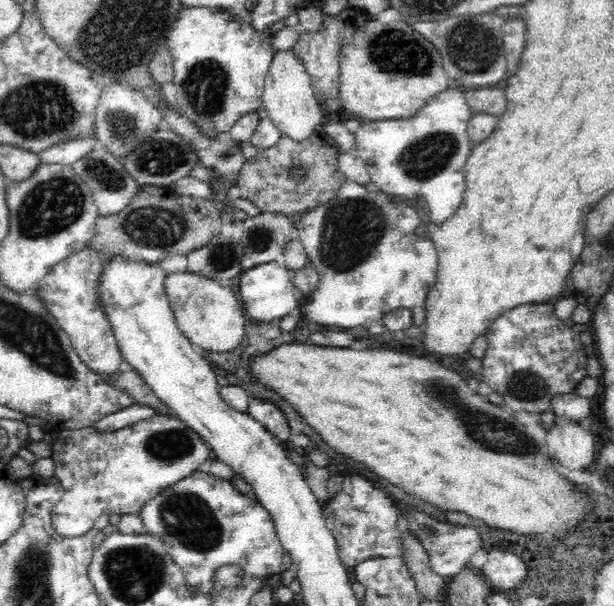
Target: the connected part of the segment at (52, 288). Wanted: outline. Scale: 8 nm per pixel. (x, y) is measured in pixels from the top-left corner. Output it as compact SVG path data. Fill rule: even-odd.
M86 247L65 257L38 282L35 291L47 304L56 322L71 338L72 347L94 373L106 381L112 380L116 369L124 364L124 356L105 311L102 309L98 285L106 261L98 251Z

